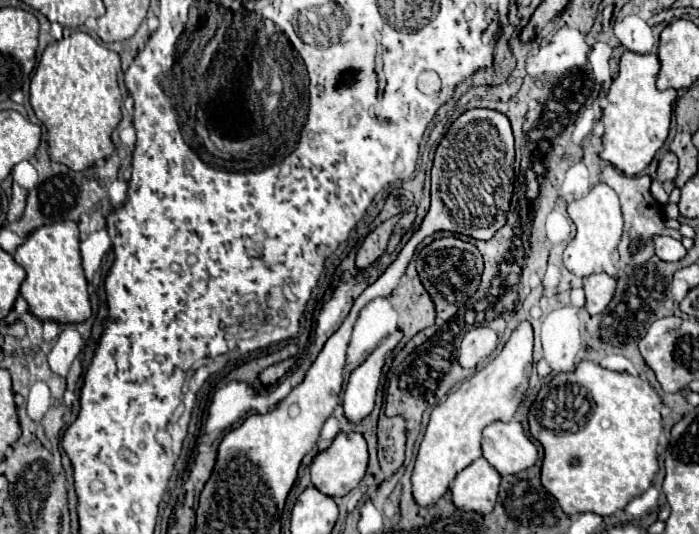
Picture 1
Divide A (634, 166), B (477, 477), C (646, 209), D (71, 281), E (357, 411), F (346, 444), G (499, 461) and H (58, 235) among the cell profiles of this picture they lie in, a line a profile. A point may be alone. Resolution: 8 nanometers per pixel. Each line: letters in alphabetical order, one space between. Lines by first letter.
A
B
C
D H
E
F
G

